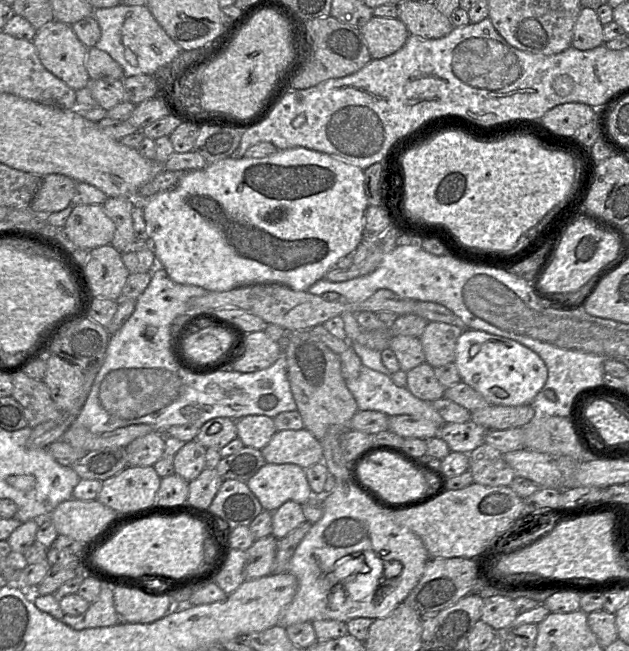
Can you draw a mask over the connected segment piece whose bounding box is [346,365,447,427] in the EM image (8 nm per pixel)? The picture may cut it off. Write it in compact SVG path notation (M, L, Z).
M365 365L361 367L360 375L356 379L346 379L346 385L354 396L359 410L379 411L392 415L422 416L438 427L443 426L445 420L433 408L431 402L424 401L414 396L407 387L399 387L391 379L390 375L375 371Z

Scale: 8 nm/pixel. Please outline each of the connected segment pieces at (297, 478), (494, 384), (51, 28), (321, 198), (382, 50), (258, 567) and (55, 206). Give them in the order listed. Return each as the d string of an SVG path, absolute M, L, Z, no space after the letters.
M266 463L246 484L271 513L287 501L303 505L313 495L305 469L291 463Z
M465 329L458 337L455 364L461 380L483 395L490 405L530 404L548 377L544 361L527 346L506 337L475 329Z
M53 20L40 29L33 39L43 66L74 90L90 81L86 68L88 49L71 25Z
M304 147L278 150L264 158L229 157L206 168L190 172L173 189L158 193L143 202L144 217L148 229L150 247L172 281L182 285L198 286L210 292L224 292L252 284L280 284L296 291L307 291L323 279L337 262L353 254L363 240L364 216L368 208L364 189L364 170L344 161Z
M373 16L359 28L372 59L382 59L400 50L409 31L399 18Z
M272 535L255 540L246 551L246 580L261 578L273 573L278 540Z
M49 174L33 198L30 208L36 212L59 212L72 203L77 182L61 174Z

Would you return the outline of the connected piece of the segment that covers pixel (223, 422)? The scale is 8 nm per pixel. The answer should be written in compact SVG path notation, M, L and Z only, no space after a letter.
M217 417L207 421L199 429L195 440L206 449L221 450L237 437L236 421L230 418Z

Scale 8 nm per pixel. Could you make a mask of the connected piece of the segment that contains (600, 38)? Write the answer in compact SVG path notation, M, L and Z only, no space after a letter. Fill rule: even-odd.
M582 8L574 25L572 46L586 51L605 44L603 30L604 25L596 11L591 8Z

